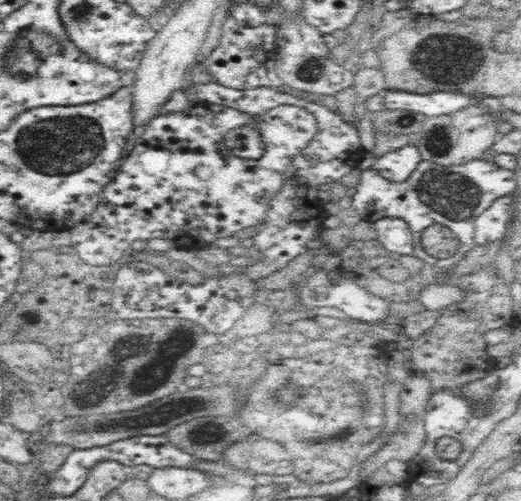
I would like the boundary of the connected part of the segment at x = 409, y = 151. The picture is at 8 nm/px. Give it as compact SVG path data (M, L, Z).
M403 144L390 152L377 156L373 169L383 178L390 181L403 182L412 175L415 167L422 161L421 153L415 144Z

